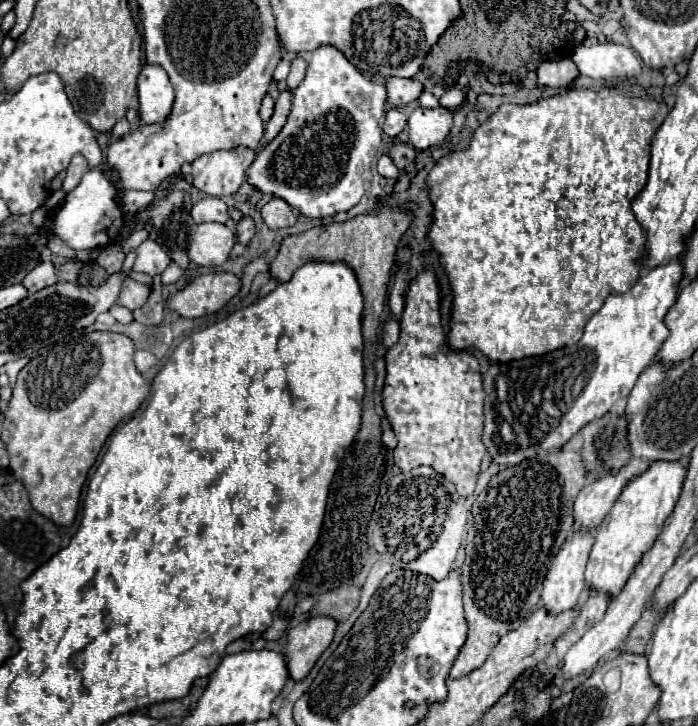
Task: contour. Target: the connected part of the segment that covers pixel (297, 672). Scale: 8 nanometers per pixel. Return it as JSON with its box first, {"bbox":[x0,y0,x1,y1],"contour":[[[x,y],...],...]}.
{"bbox":[285,616,335,682],"contour":[[[317,616],[313,620],[303,620],[289,630],[285,642],[285,662],[291,680],[301,682],[309,674],[317,658],[331,644],[335,628],[335,620]]]}

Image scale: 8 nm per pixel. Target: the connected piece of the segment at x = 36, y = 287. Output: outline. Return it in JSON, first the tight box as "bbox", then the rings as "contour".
{"bbox":[23,260,57,294],"contour":[[[45,260],[37,268],[33,268],[29,272],[29,276],[25,276],[25,280],[23,280],[23,286],[29,290],[29,294],[35,294],[53,284],[57,284],[57,270],[49,260]]]}

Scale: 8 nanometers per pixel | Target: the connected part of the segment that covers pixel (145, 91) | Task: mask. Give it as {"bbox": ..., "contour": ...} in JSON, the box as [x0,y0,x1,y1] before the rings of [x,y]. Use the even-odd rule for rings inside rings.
{"bbox":[139,64,175,124],"contour":[[[145,64],[139,80],[139,118],[143,124],[165,124],[171,116],[175,92],[167,78],[167,72],[161,66]]]}

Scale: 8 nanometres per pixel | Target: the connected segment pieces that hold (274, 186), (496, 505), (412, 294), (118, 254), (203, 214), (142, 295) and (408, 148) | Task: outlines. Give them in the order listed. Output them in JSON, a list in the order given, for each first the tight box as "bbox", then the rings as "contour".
[{"bbox":[247,46,387,218],"contour":[[[321,46],[311,54],[307,76],[293,92],[293,108],[279,136],[257,154],[247,172],[247,182],[265,194],[275,194],[287,200],[295,210],[311,218],[325,218],[337,212],[347,212],[365,194],[373,176],[373,162],[381,148],[381,124],[385,118],[387,90],[381,84],[367,80],[341,50]]]},{"bbox":[451,452,587,678],"contour":[[[541,452],[533,460],[523,460],[513,468],[501,470],[491,478],[485,494],[481,494],[473,504],[473,524],[465,542],[465,562],[461,570],[463,582],[463,608],[465,620],[469,626],[467,640],[459,650],[451,678],[459,678],[475,668],[479,668],[489,656],[491,648],[499,642],[501,636],[515,630],[529,614],[539,608],[541,584],[545,580],[549,562],[557,556],[563,542],[571,534],[573,526],[573,502],[579,490],[585,486],[587,476],[581,468],[581,458],[577,452]]]},{"bbox":[383,268,485,498],"contour":[[[425,268],[415,280],[411,280],[409,284],[409,290],[405,294],[405,308],[403,308],[403,314],[399,318],[399,324],[401,324],[401,338],[399,342],[387,352],[385,360],[387,360],[387,378],[385,378],[385,388],[383,388],[383,408],[387,412],[387,418],[393,426],[393,432],[399,440],[399,446],[393,450],[395,454],[395,464],[401,468],[401,472],[409,472],[417,466],[431,466],[435,472],[443,474],[449,482],[455,484],[457,492],[465,498],[465,496],[471,496],[473,490],[475,490],[475,480],[481,472],[481,460],[485,456],[485,446],[481,444],[481,416],[483,416],[483,400],[485,400],[485,392],[483,392],[483,386],[481,386],[481,372],[479,372],[479,362],[477,358],[467,351],[455,351],[451,350],[447,346],[447,340],[445,340],[445,332],[443,332],[443,326],[441,326],[441,286],[439,286],[439,280],[437,280],[437,274],[433,268]]]},{"bbox":[97,244,125,274],"contour":[[[111,244],[101,252],[101,256],[97,258],[97,264],[103,266],[109,274],[117,274],[117,272],[121,272],[123,260],[125,260],[125,254],[123,254],[121,246],[119,244]]]},{"bbox":[191,196,229,224],"contour":[[[211,196],[197,202],[191,208],[191,216],[197,224],[203,224],[203,222],[221,222],[223,224],[229,218],[227,204],[221,198],[211,198]]]},{"bbox":[117,278,149,310],"contour":[[[123,278],[123,286],[121,286],[121,294],[119,294],[119,300],[117,304],[119,306],[125,306],[129,310],[137,310],[137,304],[139,308],[147,302],[149,298],[149,288],[131,280],[131,278]]]},{"bbox":[389,144,417,170],"contour":[[[395,144],[395,146],[389,148],[389,156],[391,156],[391,160],[395,162],[395,166],[399,170],[407,168],[415,160],[415,154],[417,152],[415,152],[415,148],[411,144]]]}]

